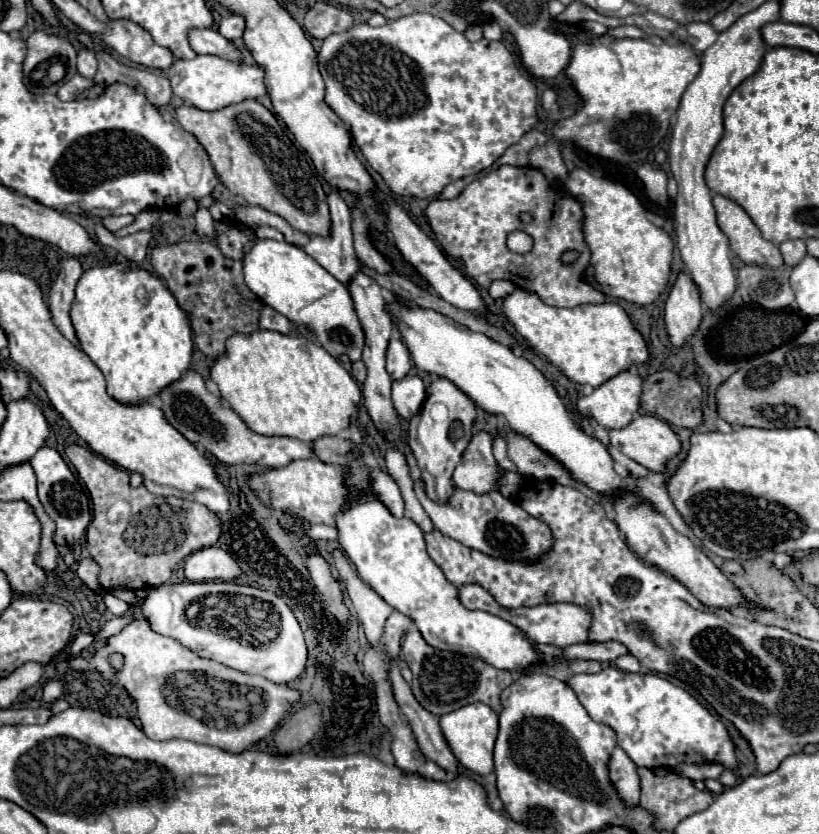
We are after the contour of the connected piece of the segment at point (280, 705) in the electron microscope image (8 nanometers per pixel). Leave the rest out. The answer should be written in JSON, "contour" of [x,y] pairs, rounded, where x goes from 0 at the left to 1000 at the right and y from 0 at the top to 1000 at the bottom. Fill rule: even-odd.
{"contour":[[[177,741],[162,743],[145,760],[136,763],[131,772],[116,782],[116,791],[84,787],[82,799],[84,803],[99,801],[121,806],[126,815],[148,820],[160,837],[170,842],[170,863],[175,878],[184,887],[223,885],[243,892],[267,894],[277,902],[302,899],[306,892],[328,882],[348,861],[350,849],[355,854],[358,844],[368,835],[365,827],[353,823],[331,823],[331,818],[321,811],[297,808],[272,796],[263,796],[260,791],[238,787],[219,770],[187,758]],[[136,782],[148,782],[153,787],[153,799],[148,806],[136,803],[131,794]]]}

